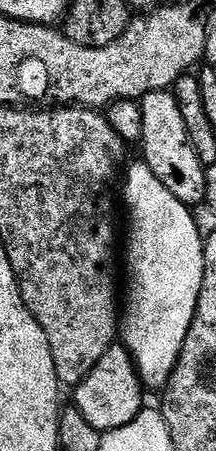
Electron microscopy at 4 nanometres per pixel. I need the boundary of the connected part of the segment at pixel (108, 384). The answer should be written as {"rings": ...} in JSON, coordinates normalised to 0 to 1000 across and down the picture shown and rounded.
{"rings":[[[560,761],[509,769],[495,787],[477,787],[477,796],[440,805],[421,831],[403,831],[384,849],[352,854],[333,871],[333,896],[366,920],[384,920],[384,929],[403,929],[403,938],[421,938],[421,947],[440,947],[472,965],[551,947],[588,947],[588,938],[625,931],[681,898],[681,871],[653,851],[648,831],[634,829],[634,809],[597,776]]]}

